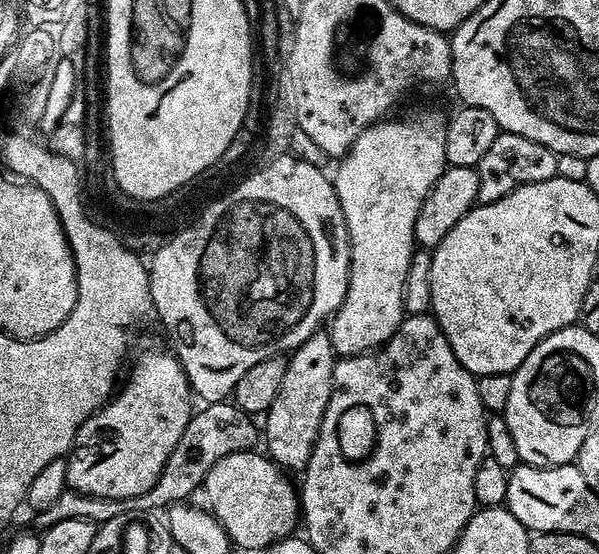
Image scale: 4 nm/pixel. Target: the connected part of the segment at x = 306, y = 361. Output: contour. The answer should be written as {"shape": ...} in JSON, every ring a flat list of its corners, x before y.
{"shape":[[319,328,304,344,300,344,289,355,284,380,276,400,272,400,270,409,264,415,264,446,286,470,305,471,312,456,314,441,318,438,328,400,332,396,332,372,336,355,329,333]]}

